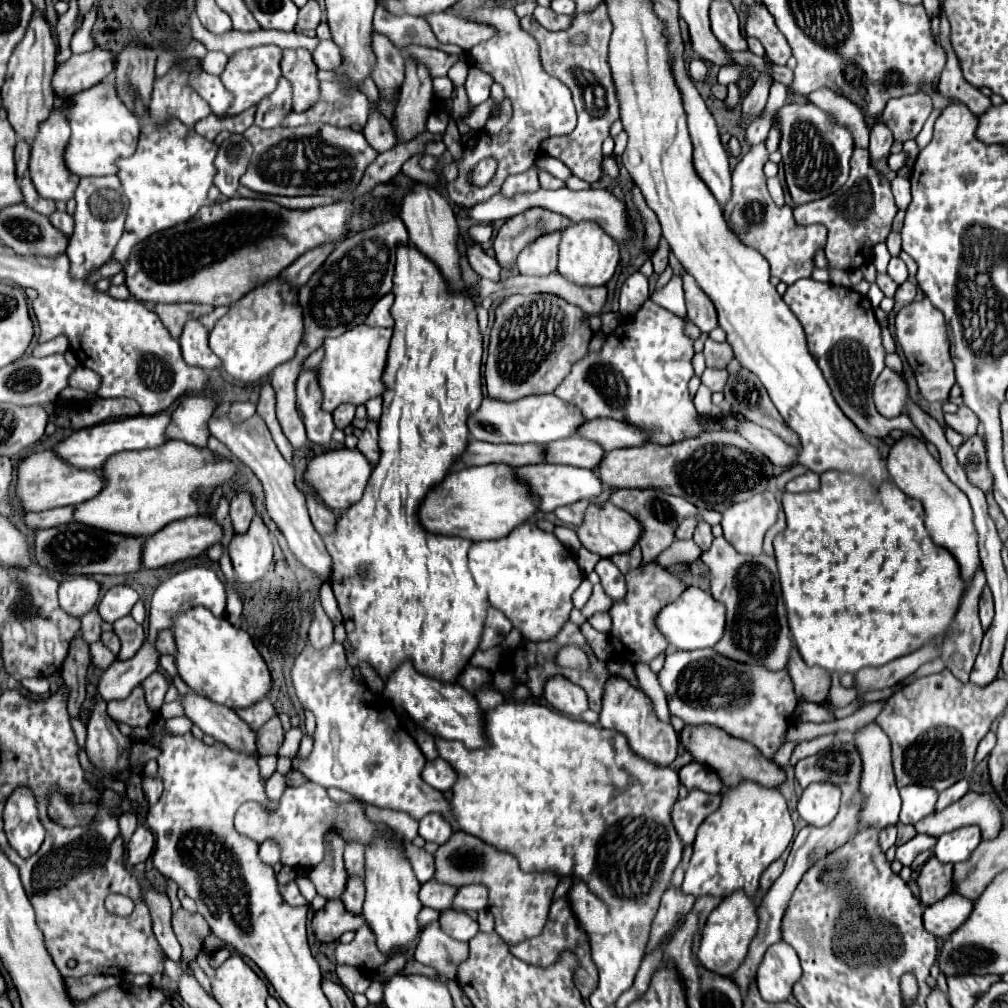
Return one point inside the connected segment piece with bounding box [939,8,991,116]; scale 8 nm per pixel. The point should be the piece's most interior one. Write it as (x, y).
(953, 85)

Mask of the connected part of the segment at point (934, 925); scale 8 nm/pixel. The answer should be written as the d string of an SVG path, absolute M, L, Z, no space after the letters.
M953 894L939 904L925 908L925 928L935 936L949 936L953 934L973 912L973 900Z

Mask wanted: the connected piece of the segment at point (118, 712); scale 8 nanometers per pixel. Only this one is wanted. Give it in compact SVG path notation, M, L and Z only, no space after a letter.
M137 686L131 696L123 702L109 702L107 704L107 712L109 716L117 722L117 724L129 724L129 726L149 726L155 720L155 714L151 714L151 710L145 704L145 696L141 686Z

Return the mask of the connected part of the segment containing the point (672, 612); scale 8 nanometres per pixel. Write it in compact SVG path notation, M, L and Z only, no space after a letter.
M687 588L675 602L667 604L655 618L655 626L667 638L671 646L677 650L697 650L697 648L711 648L715 646L725 628L725 608L713 596L701 588Z

